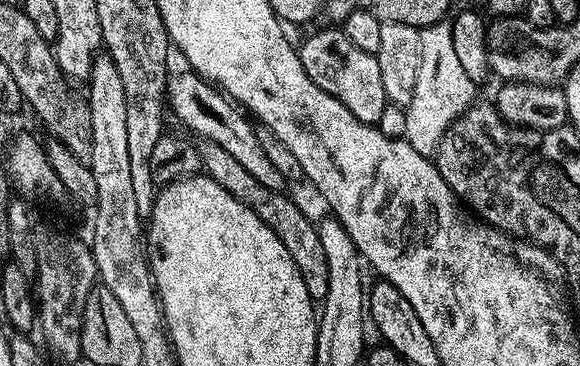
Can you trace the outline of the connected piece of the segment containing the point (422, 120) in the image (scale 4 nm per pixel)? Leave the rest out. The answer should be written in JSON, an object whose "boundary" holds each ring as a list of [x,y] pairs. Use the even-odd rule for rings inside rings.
{"boundary":[[[449,23],[434,24],[430,28],[420,31],[420,74],[416,74],[416,90],[412,90],[412,102],[405,105],[407,130],[404,135],[406,143],[416,150],[416,154],[433,157],[437,153],[444,134],[449,130],[454,120],[461,112],[466,111],[475,103],[474,88],[476,82],[468,78],[460,58],[456,58],[456,46],[454,45],[454,30]]]}

